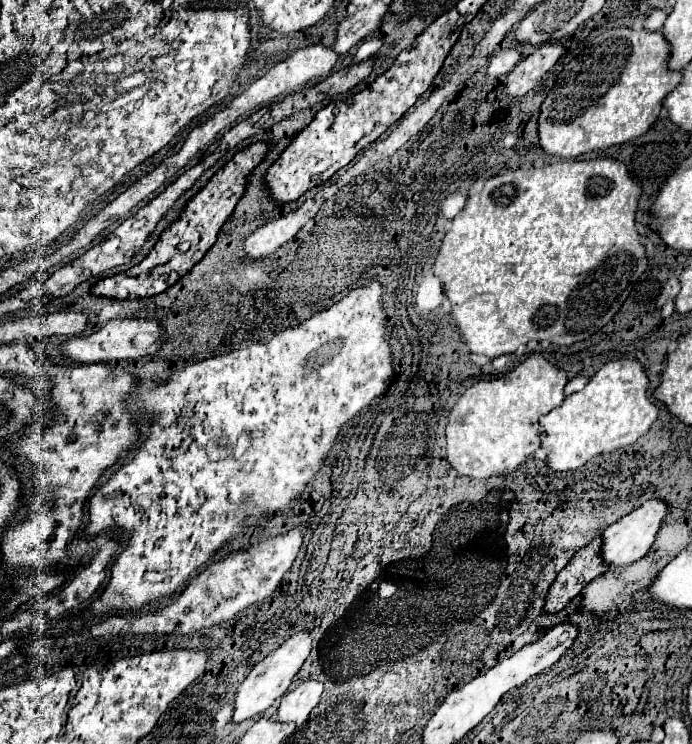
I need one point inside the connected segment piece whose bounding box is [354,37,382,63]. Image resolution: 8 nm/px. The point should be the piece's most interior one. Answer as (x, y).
(370, 46)

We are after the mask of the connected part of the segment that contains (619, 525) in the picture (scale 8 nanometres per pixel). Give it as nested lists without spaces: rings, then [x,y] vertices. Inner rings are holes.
[[[650,499],[644,505],[640,505],[638,509],[634,509],[630,515],[626,515],[626,517],[618,519],[614,525],[610,525],[602,533],[602,539],[604,539],[602,557],[604,557],[604,561],[610,563],[610,565],[622,567],[622,565],[630,565],[630,563],[642,559],[650,551],[650,547],[654,545],[656,533],[662,527],[662,521],[668,515],[668,511],[670,511],[670,505],[666,501]]]

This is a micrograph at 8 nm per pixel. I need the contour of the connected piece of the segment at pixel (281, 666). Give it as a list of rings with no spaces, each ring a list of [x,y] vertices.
[[[300,631],[292,637],[288,637],[278,649],[274,649],[270,655],[266,655],[260,663],[256,663],[252,667],[250,675],[238,687],[238,693],[234,697],[234,717],[232,717],[232,721],[242,723],[244,719],[256,717],[256,715],[264,713],[276,699],[280,699],[288,691],[288,687],[290,687],[294,675],[298,673],[298,669],[302,667],[302,663],[308,659],[310,645],[312,645],[310,631]]]

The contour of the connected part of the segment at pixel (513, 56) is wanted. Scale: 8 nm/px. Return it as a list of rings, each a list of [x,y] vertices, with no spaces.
[[[508,47],[508,49],[500,49],[498,53],[494,53],[494,57],[490,59],[490,65],[487,69],[487,77],[491,79],[500,79],[504,75],[508,75],[516,63],[520,61],[520,53],[516,47]]]

